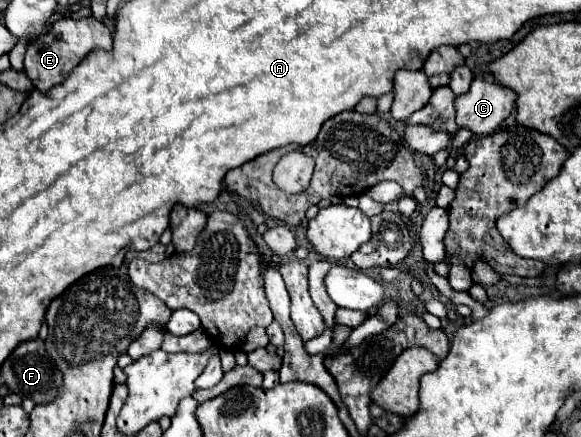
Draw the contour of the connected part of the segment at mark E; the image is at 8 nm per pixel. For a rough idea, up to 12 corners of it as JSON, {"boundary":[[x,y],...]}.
{"boundary":[[66,17],[28,43],[24,71],[46,93],[96,49],[112,51],[94,17]]}

